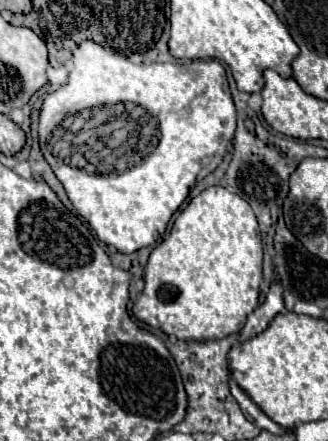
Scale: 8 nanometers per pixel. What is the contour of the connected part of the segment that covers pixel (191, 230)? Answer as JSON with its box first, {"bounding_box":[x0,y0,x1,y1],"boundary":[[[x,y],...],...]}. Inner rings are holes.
{"bounding_box":[132,185,262,341],"boundary":[[[214,185],[214,187],[204,189],[200,195],[190,199],[190,203],[186,205],[184,211],[180,211],[168,237],[156,249],[152,249],[148,265],[144,269],[144,281],[146,281],[146,287],[132,307],[132,313],[138,321],[144,321],[146,325],[150,325],[154,329],[162,329],[166,335],[174,335],[180,341],[210,341],[210,339],[222,339],[232,333],[238,333],[240,327],[244,327],[248,313],[252,313],[258,307],[258,295],[260,295],[260,283],[262,283],[262,239],[260,239],[260,227],[256,223],[254,211],[248,207],[248,203],[242,197],[230,193],[224,187]]]}

